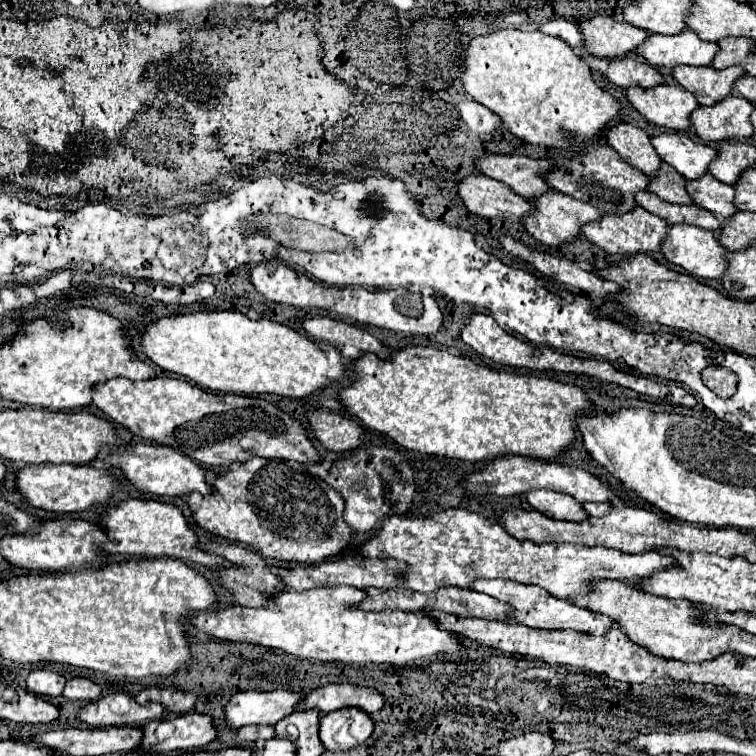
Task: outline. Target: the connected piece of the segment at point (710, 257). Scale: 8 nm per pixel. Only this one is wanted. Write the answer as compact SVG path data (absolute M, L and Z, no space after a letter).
M673 224L667 232L667 240L661 246L661 252L669 262L681 266L687 274L703 278L703 280L721 280L723 272L727 272L729 250L719 246L717 236L703 228L695 228L695 226L687 226L687 224Z

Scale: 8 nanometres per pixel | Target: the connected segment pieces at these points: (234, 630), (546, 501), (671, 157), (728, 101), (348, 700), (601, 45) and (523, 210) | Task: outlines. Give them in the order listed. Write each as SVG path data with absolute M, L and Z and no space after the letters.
M351 586L313 588L305 592L287 590L279 592L265 608L229 606L199 612L191 618L191 622L215 638L271 646L309 660L343 662L355 666L407 666L419 660L427 664L431 656L465 652L459 634L441 630L435 618L419 612L363 612L357 608L357 602L365 598L367 594L363 590Z
M531 490L527 492L527 502L541 514L555 520L579 522L579 520L587 520L589 516L573 496L555 490Z
M659 134L651 138L651 142L663 162L673 166L687 180L705 176L709 172L709 164L717 156L715 148L703 142L695 142L687 134Z
M727 96L715 106L701 106L691 114L695 134L705 142L751 138L751 112L755 104L741 96Z
M327 684L323 688L315 688L299 702L299 710L317 708L321 714L329 714L341 708L361 708L367 714L373 714L381 710L381 706L383 698L375 690L353 684Z
M597 16L585 20L581 24L581 32L585 38L585 48L593 56L601 58L621 58L629 52L635 52L643 40L647 40L647 32L643 28L635 28L633 24L625 24L623 20L613 20L607 16Z
M477 174L467 176L459 182L459 194L465 202L465 206L483 218L517 218L533 212L533 204L525 200L523 196L515 196L511 188L505 184L499 184L499 180L491 180L489 176Z

